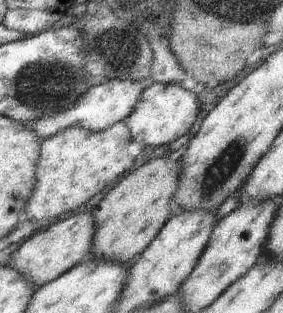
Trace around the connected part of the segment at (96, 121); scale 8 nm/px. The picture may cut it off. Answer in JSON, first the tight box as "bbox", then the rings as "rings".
{"bbox":[26,80,144,141],"rings":[[[112,80],[112,82],[96,85],[92,90],[88,90],[86,94],[82,94],[82,98],[76,100],[72,108],[60,110],[58,114],[52,114],[52,116],[42,116],[42,118],[34,121],[28,121],[26,126],[41,141],[62,132],[62,130],[76,128],[76,126],[84,128],[88,132],[102,132],[102,130],[106,130],[118,122],[125,121],[134,112],[134,108],[136,108],[143,92],[144,89],[140,88],[138,80]]]}

